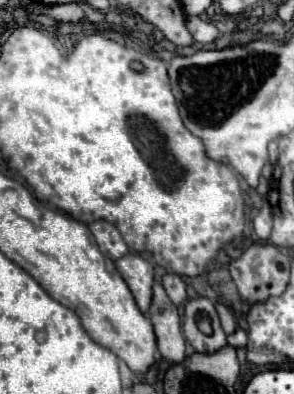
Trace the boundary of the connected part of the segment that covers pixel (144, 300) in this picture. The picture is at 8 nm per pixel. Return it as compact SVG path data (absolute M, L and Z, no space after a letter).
M124 255L116 261L116 267L124 281L128 283L140 311L148 311L152 303L152 283L154 283L154 267L142 259L140 255Z

